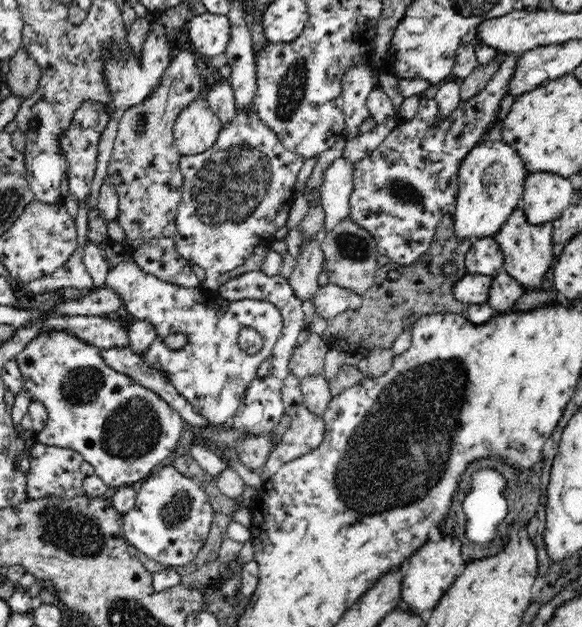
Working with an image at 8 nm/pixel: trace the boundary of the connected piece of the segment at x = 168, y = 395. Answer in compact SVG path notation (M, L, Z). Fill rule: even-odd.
M127 348L100 349L102 358L107 366L115 369L118 373L127 375L133 382L151 389L161 399L169 403L169 406L181 418L191 426L208 426L207 419L199 415L193 405L177 392L177 389L169 382L167 377L159 371L149 367L143 357Z

